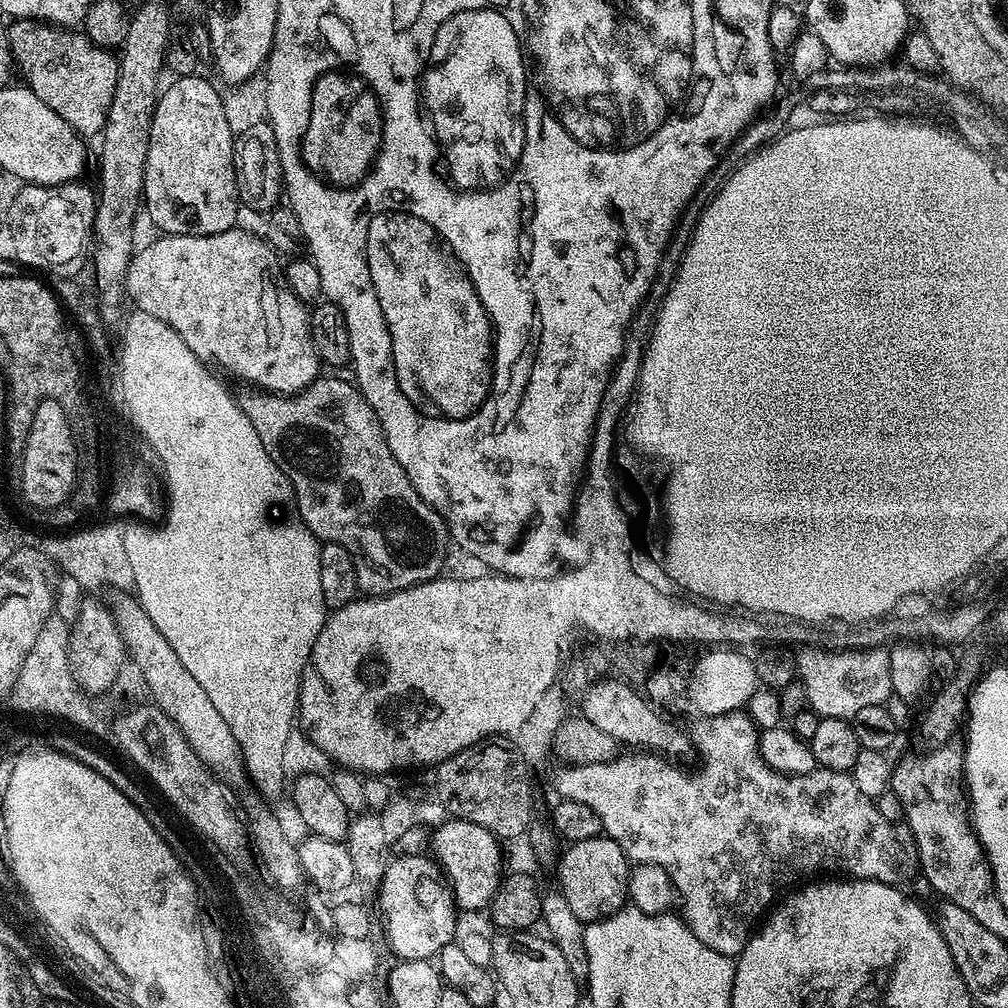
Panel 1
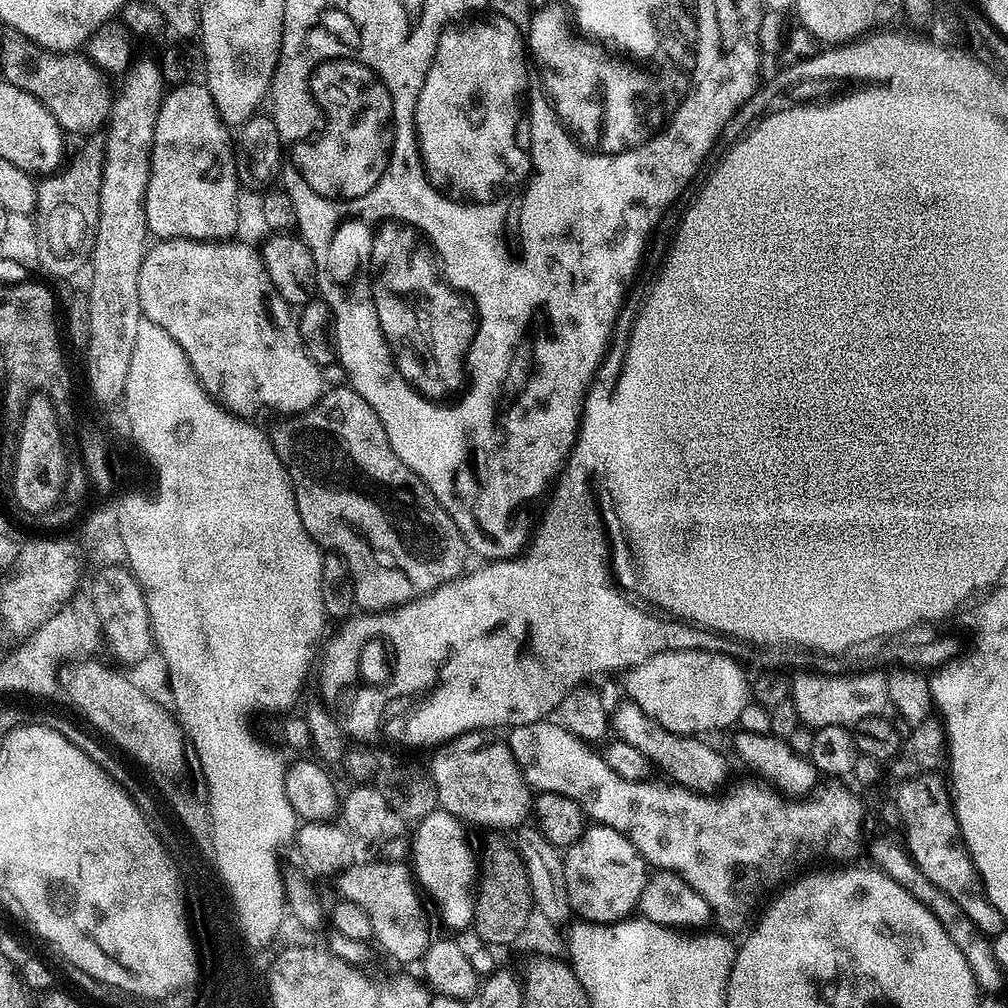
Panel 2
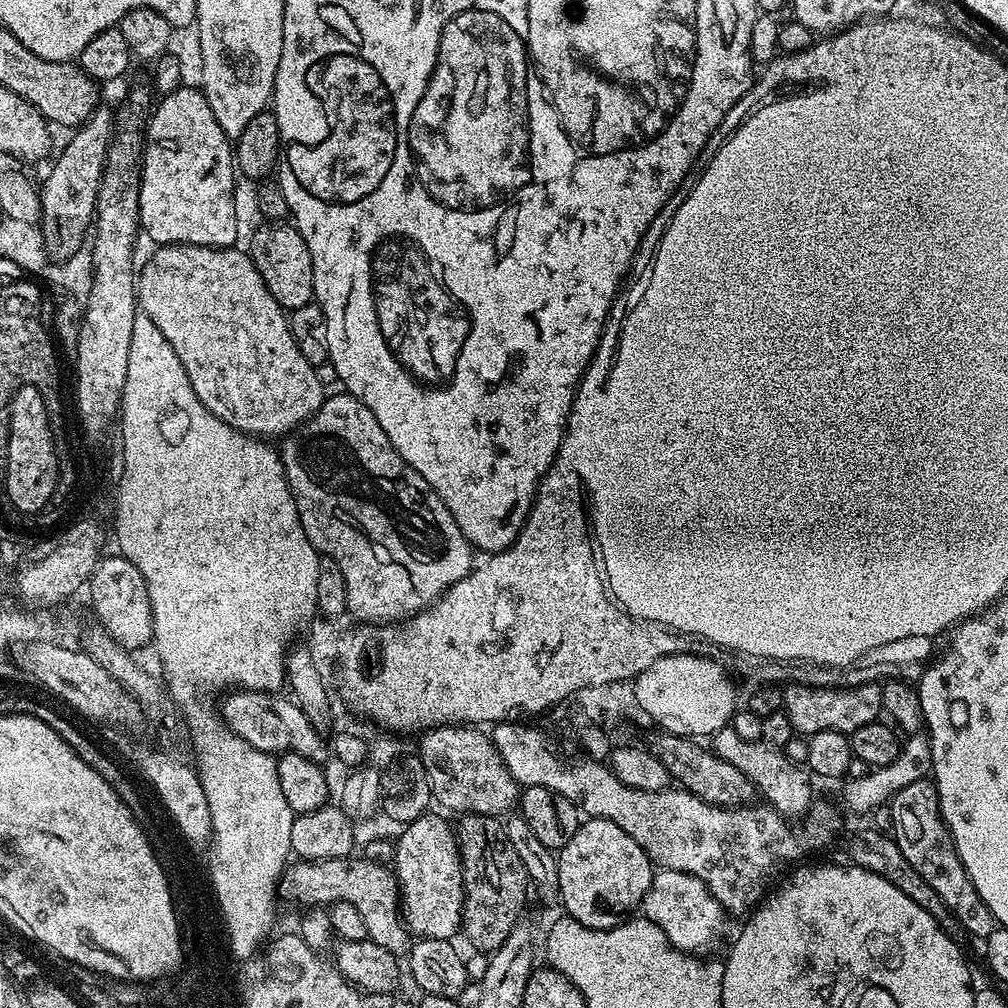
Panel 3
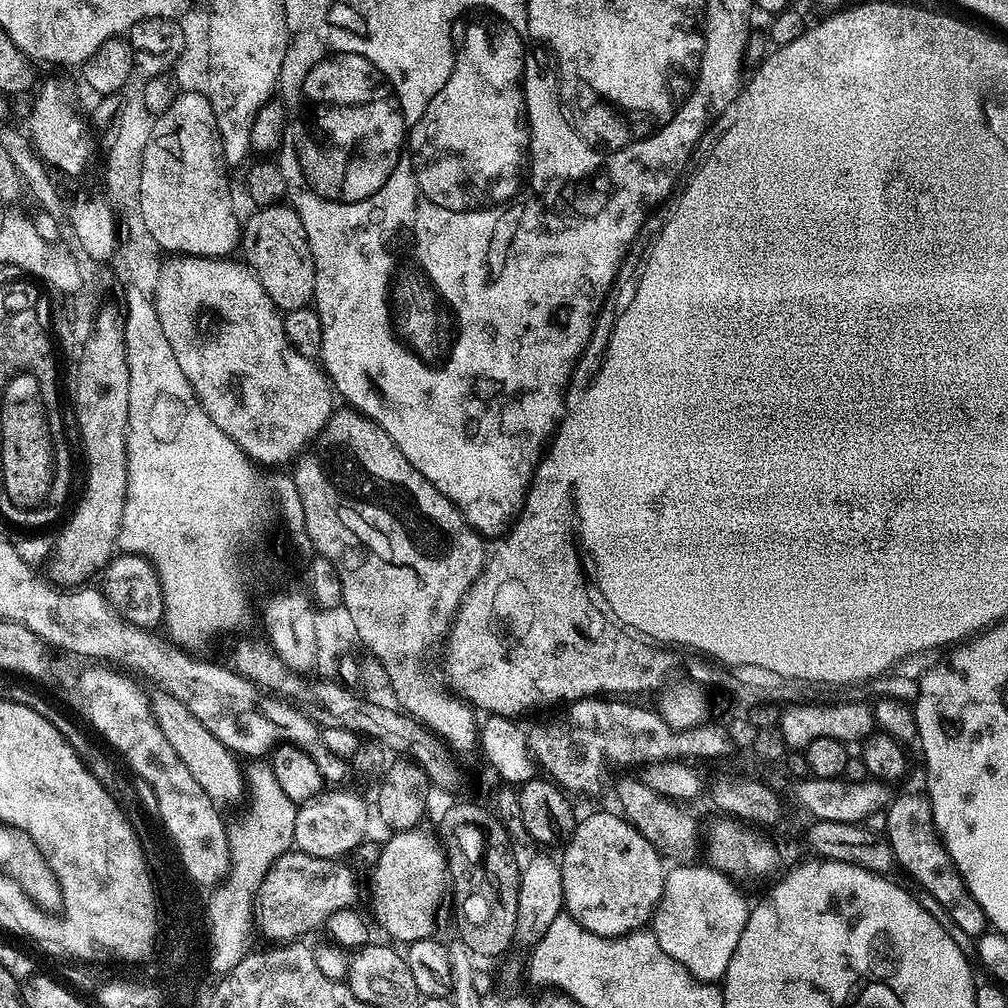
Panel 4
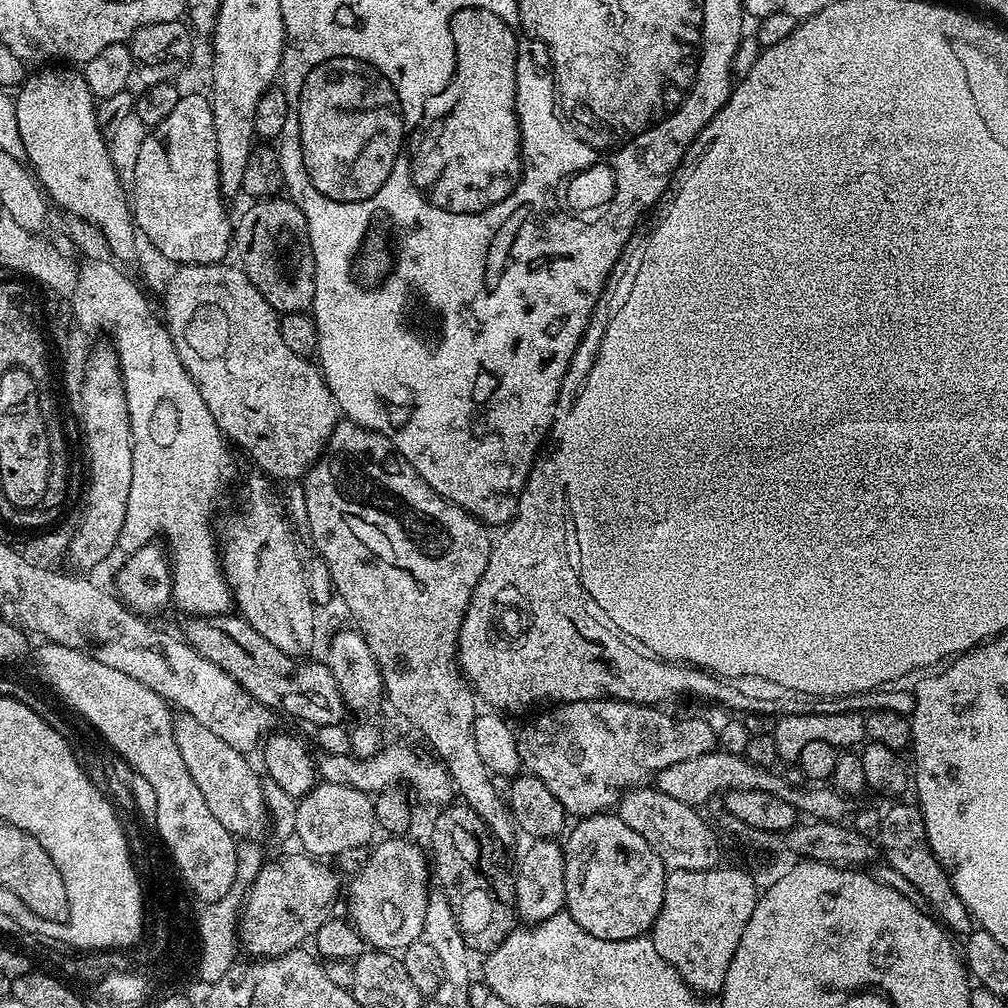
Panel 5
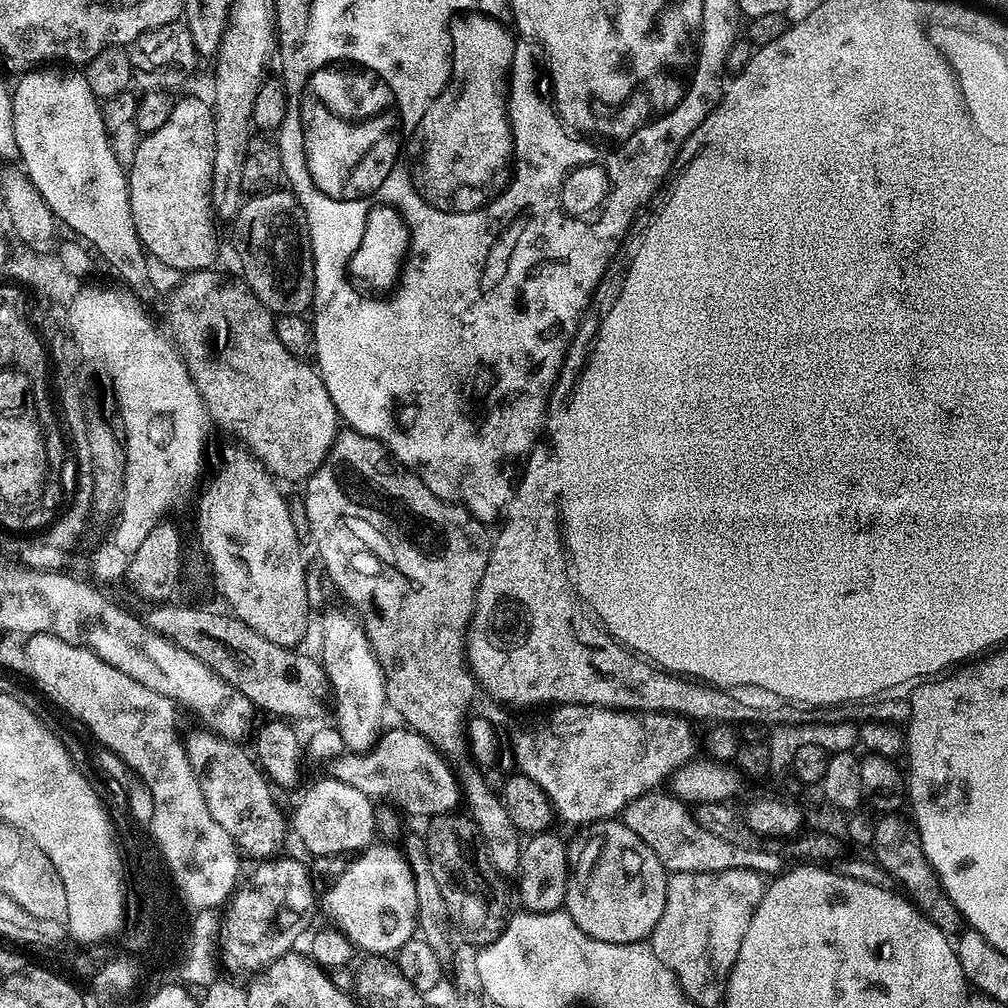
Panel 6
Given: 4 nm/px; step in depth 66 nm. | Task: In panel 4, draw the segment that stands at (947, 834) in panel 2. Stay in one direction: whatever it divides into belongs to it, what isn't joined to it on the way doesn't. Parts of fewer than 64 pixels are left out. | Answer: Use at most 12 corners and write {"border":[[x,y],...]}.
{"border":[[897,795],[886,839],[971,938],[990,925],[964,885],[927,795]]}

